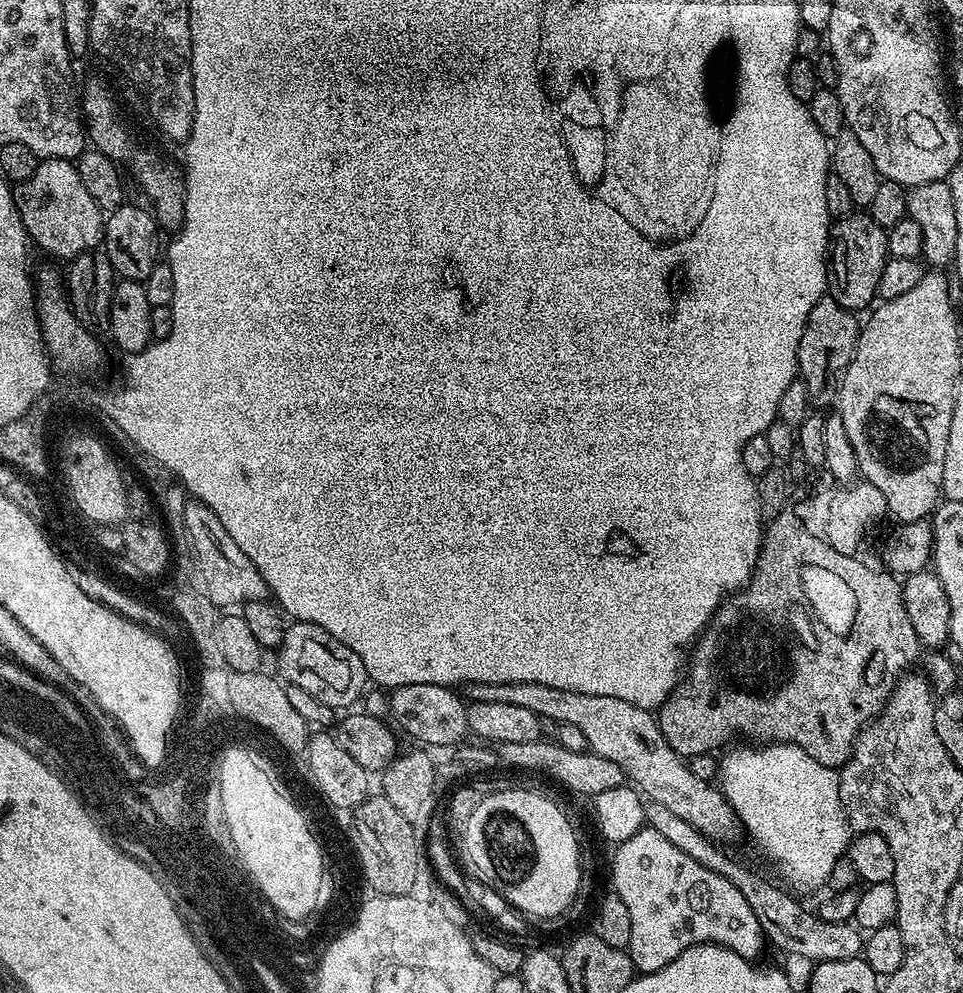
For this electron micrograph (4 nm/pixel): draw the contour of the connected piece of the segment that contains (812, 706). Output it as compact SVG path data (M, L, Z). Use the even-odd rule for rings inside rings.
M792 510L781 512L780 515L775 516L767 527L763 529L760 542L760 556L756 560L756 567L753 571L752 579L749 580L743 588L731 593L731 595L725 599L724 603L716 609L716 613L712 616L708 627L704 629L702 635L695 641L694 647L691 649L690 659L686 664L686 675L658 709L659 726L663 730L665 738L668 740L668 745L672 747L679 756L687 758L697 756L703 752L715 753L717 751L716 748L721 747L720 749L723 749L725 746L731 745L733 743L731 740L734 739L735 736L744 735L749 736L749 738L752 739L749 741L752 742L793 744L802 750L806 750L806 754L810 754L810 758L814 758L814 762L822 762L822 766L830 766L831 768L839 770L843 768L844 763L850 758L852 747L856 744L856 739L859 738L860 731L864 729L866 724L871 724L872 721L879 716L880 711L884 708L885 702L888 701L890 694L894 690L896 681L905 675L905 673L911 669L908 667L919 658L920 652L922 653L922 645L918 634L914 634L914 626L910 626L910 614L906 614L904 589L901 581L887 570L875 572L874 568L867 563L862 565L862 576L864 576L866 594L864 594L864 592L858 594L858 590L854 590L854 588L844 580L842 574L838 574L836 570L830 570L830 594L824 598L824 604L826 604L824 614L812 616L812 614L806 612L806 610L794 608L794 606L792 606L792 600L810 600L810 598L790 598L788 590L778 592L778 604L776 604L776 608L774 608L774 610L768 610L768 608L770 608L770 606L768 606L770 592L768 592L766 586L790 586L790 584L796 584L796 574L798 574L798 570L796 570L796 546L798 546L798 550L802 552L802 546L808 546L808 544L814 546L814 538L814 534L807 532L797 516L797 513ZM860 598L862 598L862 604L864 604L864 598L868 600L866 606L870 604L870 610L862 610Z

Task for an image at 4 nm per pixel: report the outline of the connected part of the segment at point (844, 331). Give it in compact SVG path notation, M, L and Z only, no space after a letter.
M826 294L810 310L806 318L806 326L802 330L802 338L798 342L798 376L805 384L809 401L813 405L833 403L838 391L840 377L856 349L856 340L862 327L857 313L839 304L832 295Z

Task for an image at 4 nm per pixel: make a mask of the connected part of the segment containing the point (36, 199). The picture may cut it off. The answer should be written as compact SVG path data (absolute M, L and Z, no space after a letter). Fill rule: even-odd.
M41 159L38 170L34 170L34 174L26 183L15 189L14 195L22 226L28 231L29 241L35 247L37 244L50 255L61 256L64 262L68 262L75 256L95 249L101 243L104 235L105 213L96 205L94 198L90 198L73 161Z

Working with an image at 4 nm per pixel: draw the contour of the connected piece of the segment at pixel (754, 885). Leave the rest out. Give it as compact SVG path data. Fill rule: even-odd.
M654 802L647 803L644 810L644 818L647 827L650 827L664 838L669 839L678 850L684 854L689 854L690 858L708 870L713 870L716 874L722 875L728 882L733 882L734 886L741 891L746 898L750 908L754 910L755 917L759 924L763 926L765 937L782 951L812 960L811 962L824 961L844 961L857 959L863 951L863 933L856 928L853 923L832 922L824 920L808 909L804 908L796 899L793 893L788 894L784 889L750 869L742 866L738 861L722 852L721 848L714 840L701 834L694 826L691 826L684 818L679 818L678 814L671 813L666 806Z

